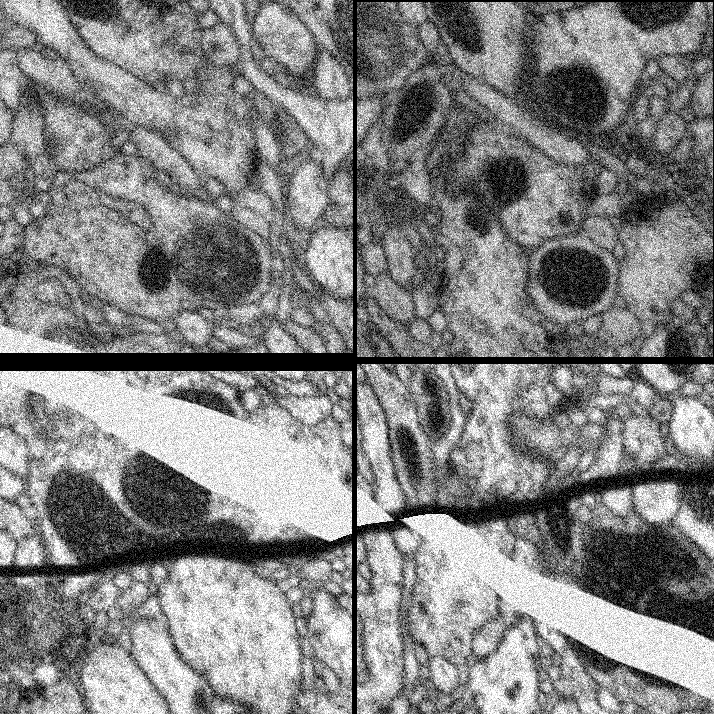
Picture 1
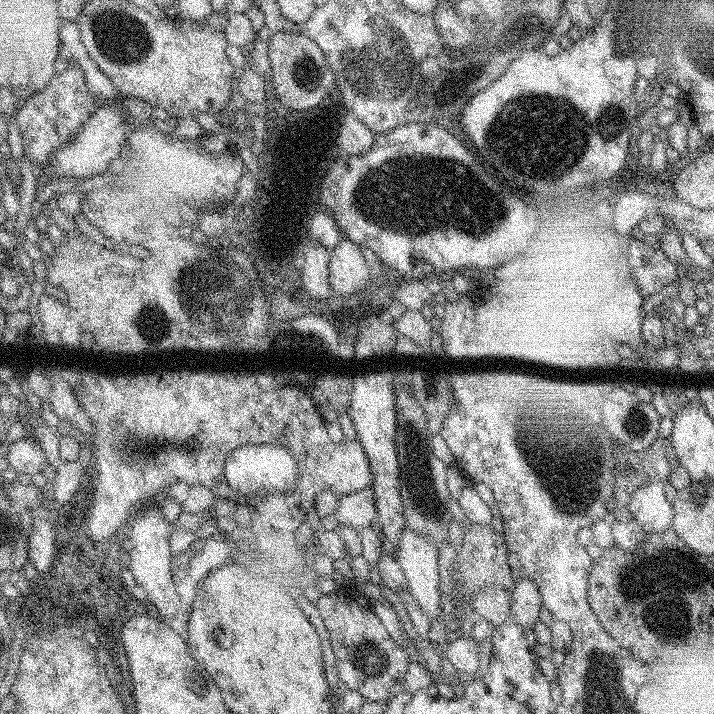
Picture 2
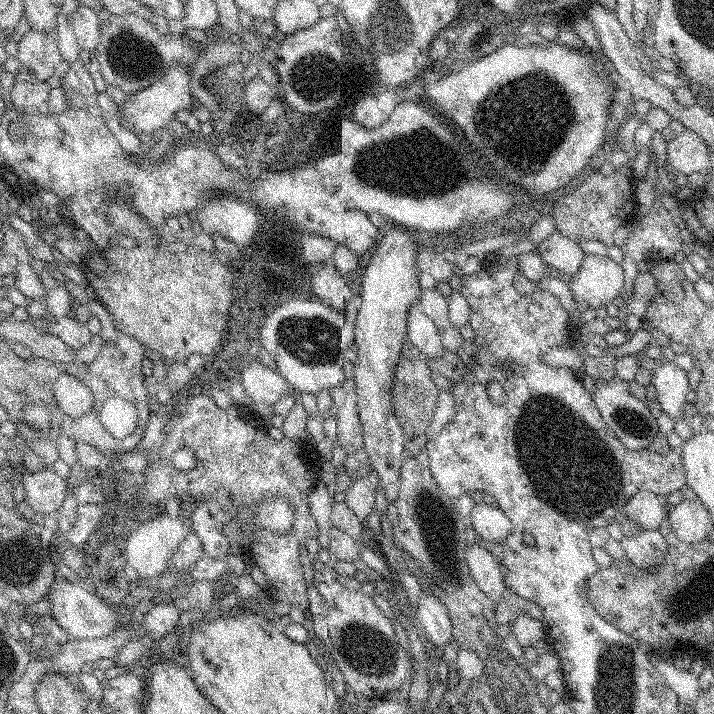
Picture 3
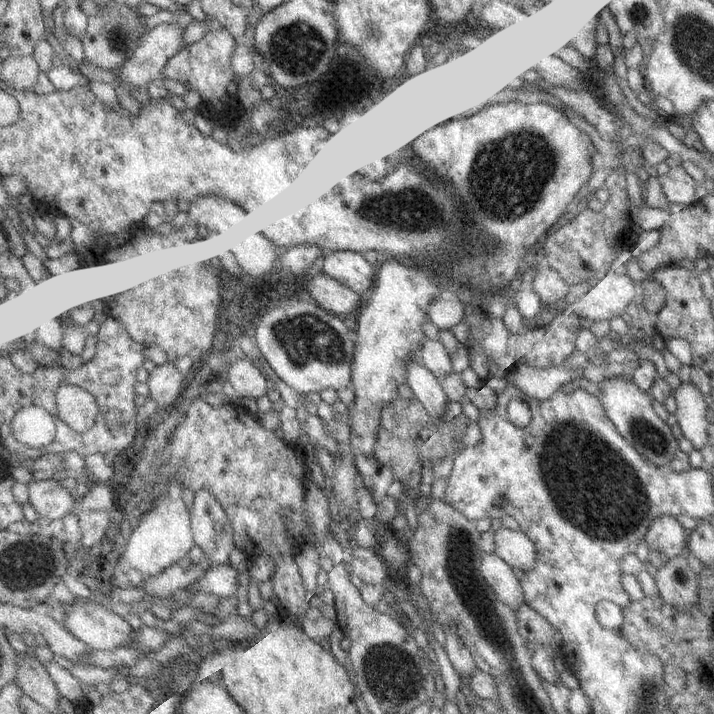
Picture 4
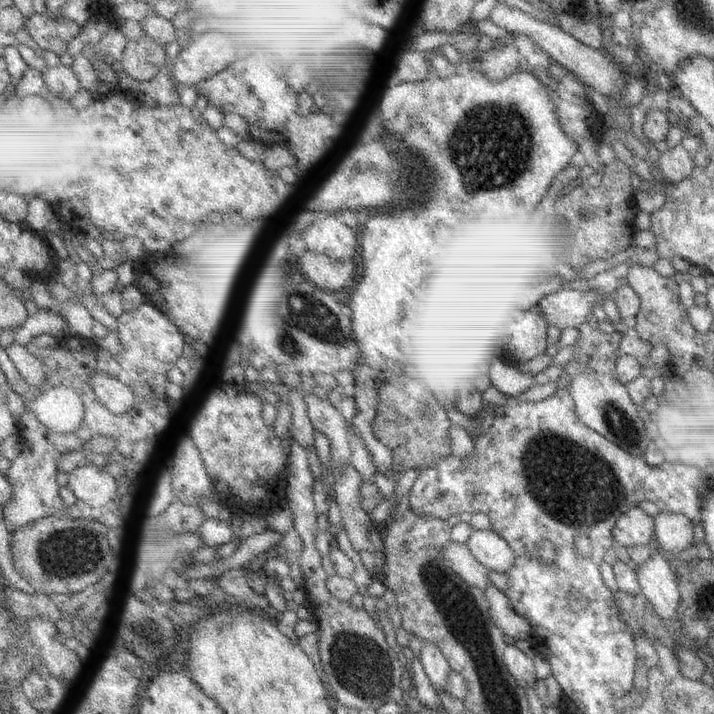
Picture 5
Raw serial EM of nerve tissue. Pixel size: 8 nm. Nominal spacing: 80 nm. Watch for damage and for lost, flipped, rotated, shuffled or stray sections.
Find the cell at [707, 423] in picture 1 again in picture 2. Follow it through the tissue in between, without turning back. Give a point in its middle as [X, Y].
[700, 449]

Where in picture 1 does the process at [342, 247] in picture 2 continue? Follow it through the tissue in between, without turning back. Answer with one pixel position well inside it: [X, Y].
[333, 260]

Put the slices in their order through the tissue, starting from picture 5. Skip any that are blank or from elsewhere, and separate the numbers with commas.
5, 4, 3, 2, 1

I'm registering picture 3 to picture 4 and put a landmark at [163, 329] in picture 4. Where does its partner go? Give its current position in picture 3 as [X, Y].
[171, 327]

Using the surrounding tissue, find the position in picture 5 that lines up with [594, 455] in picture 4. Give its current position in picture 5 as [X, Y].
[568, 450]

